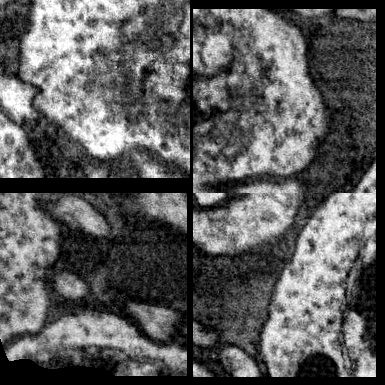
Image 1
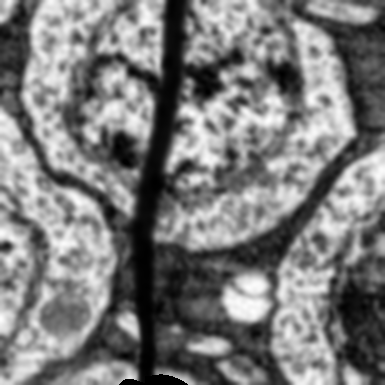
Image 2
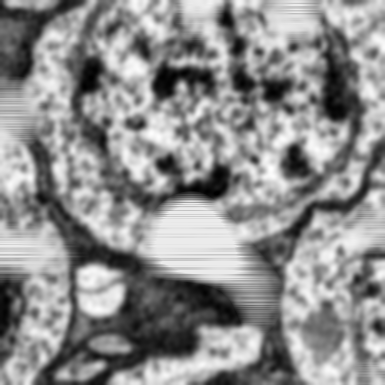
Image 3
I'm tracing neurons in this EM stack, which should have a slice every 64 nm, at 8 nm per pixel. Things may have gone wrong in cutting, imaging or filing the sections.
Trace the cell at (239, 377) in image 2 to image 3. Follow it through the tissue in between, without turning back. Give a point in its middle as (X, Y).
(82, 367)

